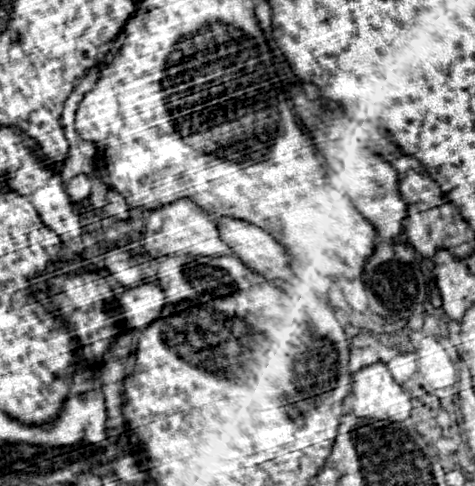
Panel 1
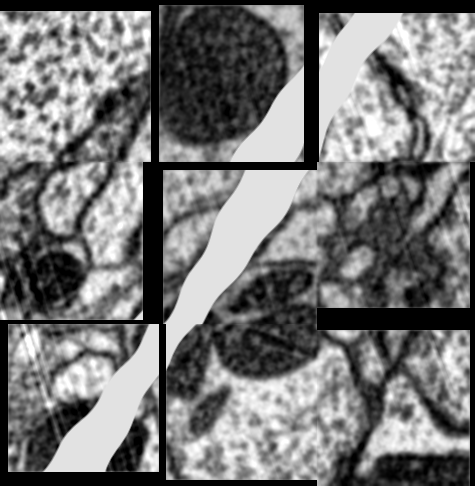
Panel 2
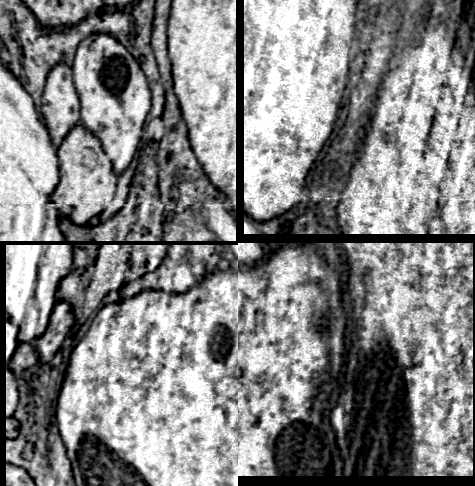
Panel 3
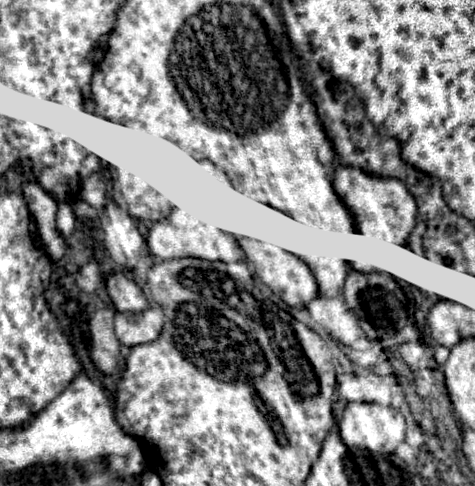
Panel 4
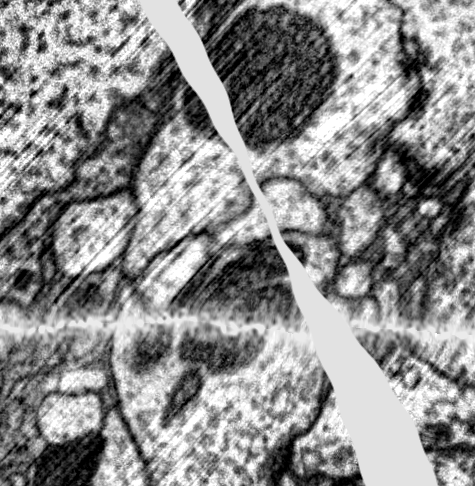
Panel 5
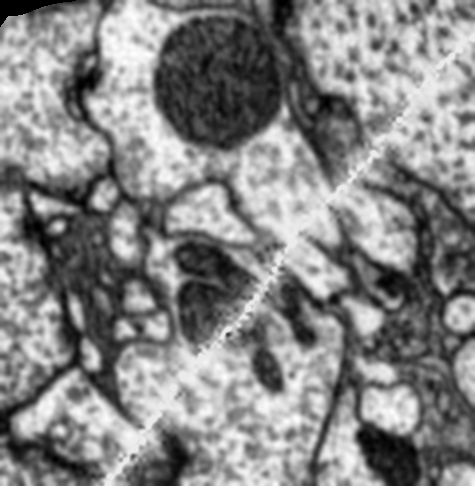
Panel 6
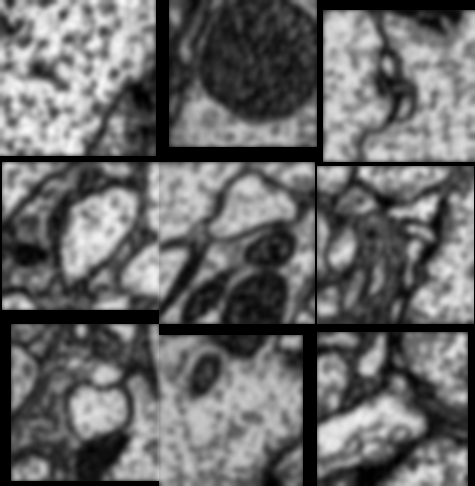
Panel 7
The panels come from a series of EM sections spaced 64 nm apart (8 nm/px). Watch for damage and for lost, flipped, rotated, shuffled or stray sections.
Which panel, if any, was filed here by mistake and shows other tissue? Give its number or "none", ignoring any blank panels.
3

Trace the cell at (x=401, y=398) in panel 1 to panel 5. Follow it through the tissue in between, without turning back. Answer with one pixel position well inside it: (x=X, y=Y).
(x=61, y=420)

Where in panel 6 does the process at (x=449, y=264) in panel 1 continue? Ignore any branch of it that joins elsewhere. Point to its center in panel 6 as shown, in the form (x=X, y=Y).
(x=466, y=314)

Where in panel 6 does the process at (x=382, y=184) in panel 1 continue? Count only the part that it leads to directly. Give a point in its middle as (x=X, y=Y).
(x=384, y=229)

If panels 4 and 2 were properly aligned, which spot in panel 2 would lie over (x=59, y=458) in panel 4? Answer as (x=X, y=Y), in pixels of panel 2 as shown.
(x=424, y=454)

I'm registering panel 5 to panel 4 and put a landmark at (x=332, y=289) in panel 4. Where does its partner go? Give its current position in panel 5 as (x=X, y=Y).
(x=128, y=280)

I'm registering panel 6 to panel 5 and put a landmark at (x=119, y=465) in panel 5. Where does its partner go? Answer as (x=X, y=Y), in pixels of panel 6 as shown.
(x=341, y=455)

